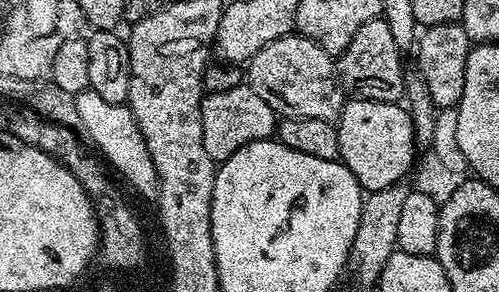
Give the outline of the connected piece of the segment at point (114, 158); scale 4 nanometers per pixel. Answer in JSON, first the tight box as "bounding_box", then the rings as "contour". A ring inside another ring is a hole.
{"bounding_box":[75,89,158,199],"contour":[[[87,89],[75,96],[76,109],[80,116],[82,131],[88,135],[87,140],[99,151],[105,162],[120,173],[133,189],[150,199],[157,196],[158,174],[155,163],[148,151],[147,142],[135,124],[134,115],[125,104],[109,104],[94,90]]]}

